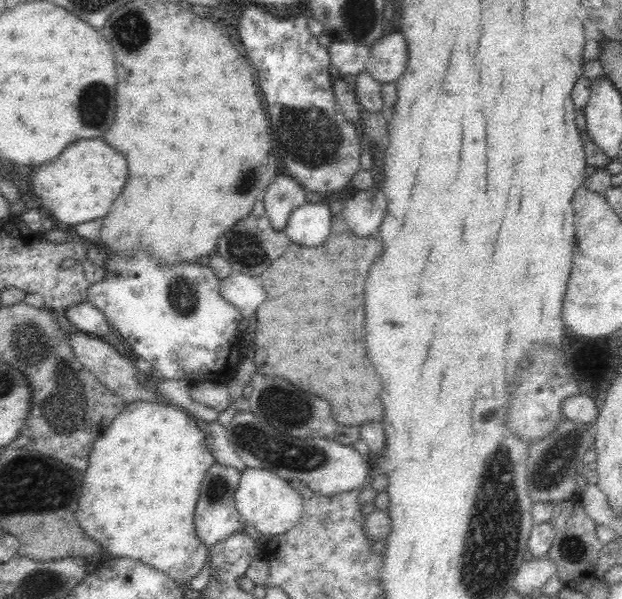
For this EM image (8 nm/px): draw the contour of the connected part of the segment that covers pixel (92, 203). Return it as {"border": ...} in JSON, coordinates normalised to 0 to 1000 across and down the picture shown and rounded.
{"border":[[[145,230],[113,240],[90,267],[56,280],[48,316],[74,359],[101,376],[121,377],[170,362],[203,309],[203,294],[203,264],[167,234]]]}

